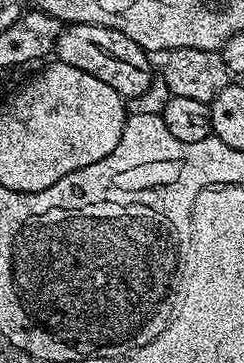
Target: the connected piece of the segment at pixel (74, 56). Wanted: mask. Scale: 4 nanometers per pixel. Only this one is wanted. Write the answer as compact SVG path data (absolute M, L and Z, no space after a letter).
M72 23L63 26L60 37L53 49L57 62L72 65L72 69L84 69L84 73L92 73L104 81L104 85L112 85L123 100L131 101L144 94L156 79L156 71L150 68L151 56L132 37L124 37L124 33L113 31L91 23Z

